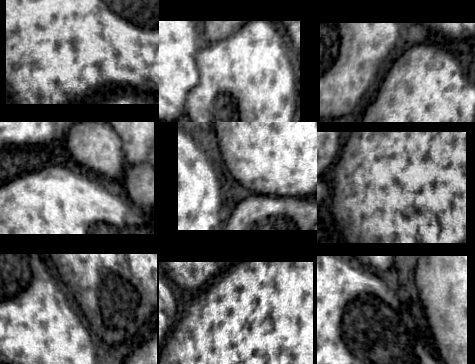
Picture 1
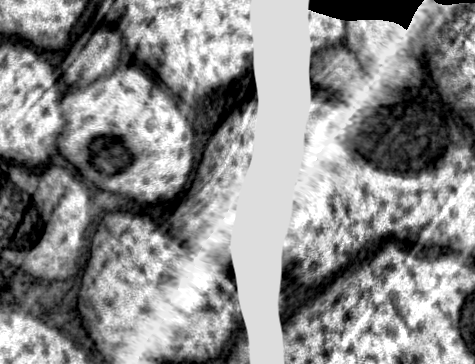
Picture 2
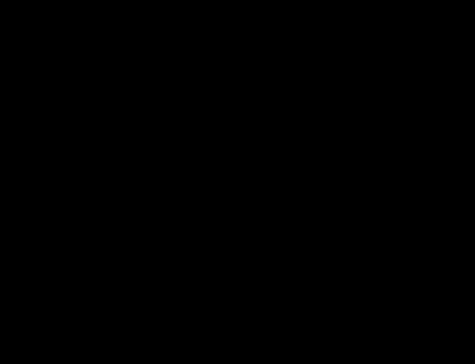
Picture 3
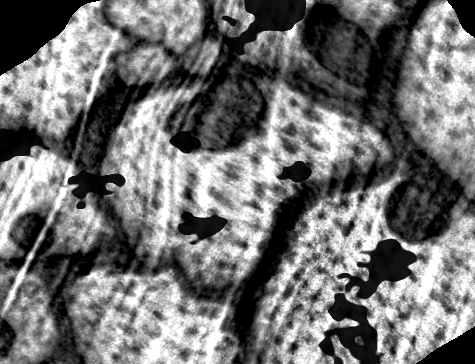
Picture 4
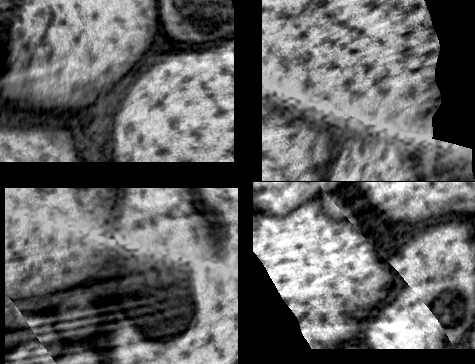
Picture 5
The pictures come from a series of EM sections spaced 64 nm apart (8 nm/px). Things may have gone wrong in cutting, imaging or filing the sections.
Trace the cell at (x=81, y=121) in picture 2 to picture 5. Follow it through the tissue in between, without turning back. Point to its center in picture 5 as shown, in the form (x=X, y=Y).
(x=428, y=294)

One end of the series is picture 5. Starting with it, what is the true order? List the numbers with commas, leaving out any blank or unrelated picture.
5, 2, 1, 4

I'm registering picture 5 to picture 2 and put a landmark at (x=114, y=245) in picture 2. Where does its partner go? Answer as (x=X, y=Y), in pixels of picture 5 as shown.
(x=33, y=75)

